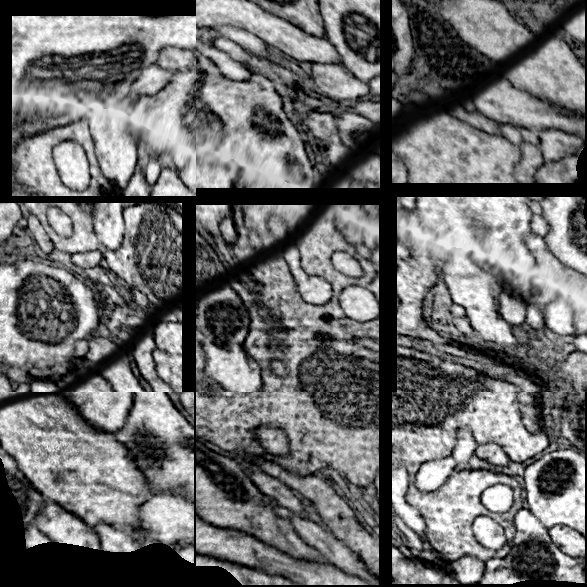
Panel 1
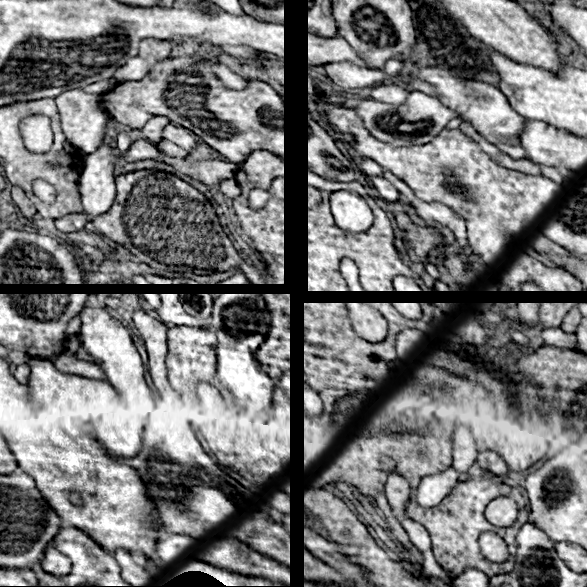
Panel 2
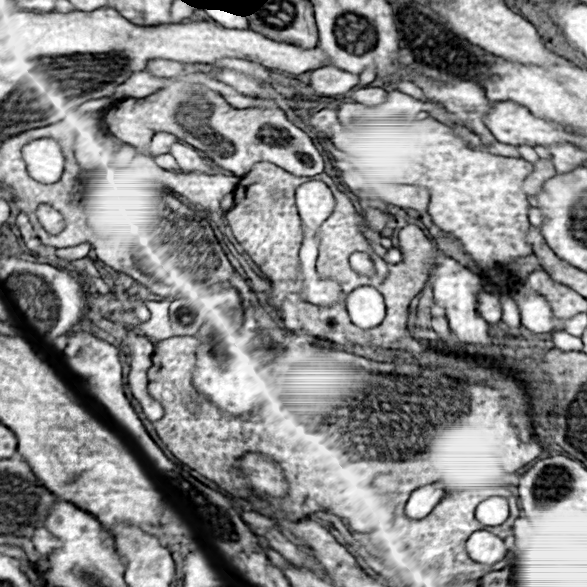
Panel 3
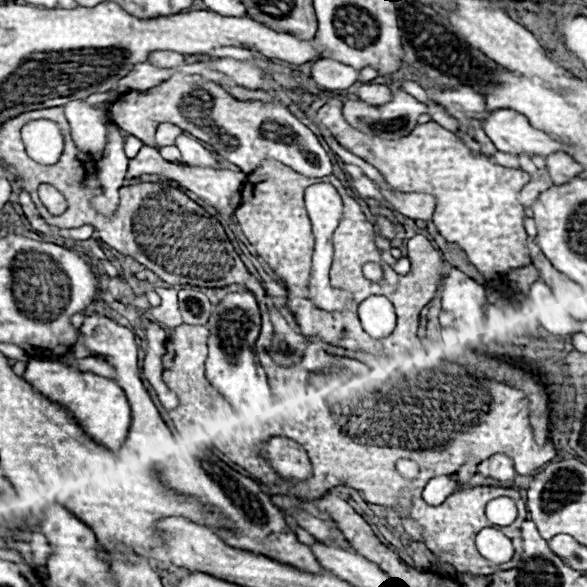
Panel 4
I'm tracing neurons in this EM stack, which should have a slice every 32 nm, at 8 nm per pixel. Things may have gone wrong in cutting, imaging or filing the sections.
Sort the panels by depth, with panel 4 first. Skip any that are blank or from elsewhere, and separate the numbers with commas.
4, 3, 1, 2

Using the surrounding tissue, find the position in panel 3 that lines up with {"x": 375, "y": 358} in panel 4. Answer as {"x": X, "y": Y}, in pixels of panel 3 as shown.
{"x": 362, "y": 348}

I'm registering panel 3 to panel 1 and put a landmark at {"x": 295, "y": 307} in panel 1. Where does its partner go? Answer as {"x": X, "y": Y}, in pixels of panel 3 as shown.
{"x": 300, "y": 307}

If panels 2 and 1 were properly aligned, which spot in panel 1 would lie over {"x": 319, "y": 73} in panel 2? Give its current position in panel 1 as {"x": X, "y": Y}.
{"x": 302, "y": 70}

